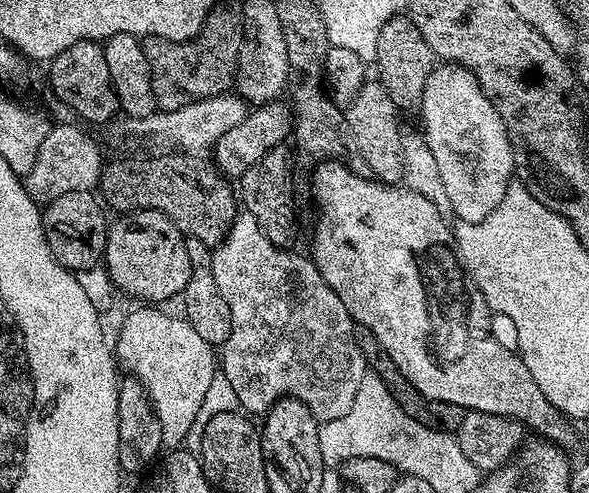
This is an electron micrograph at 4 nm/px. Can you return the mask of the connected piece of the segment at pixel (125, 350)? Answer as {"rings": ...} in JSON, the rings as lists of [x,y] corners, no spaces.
{"rings":[[[160,308],[140,309],[144,310],[132,310],[125,316],[116,334],[114,354],[119,365],[123,369],[125,366],[128,369],[125,371],[144,385],[162,424],[164,446],[176,448],[185,441],[198,408],[210,390],[210,382],[218,374],[218,354],[194,332],[187,317],[175,318],[172,314],[163,314]]]}

